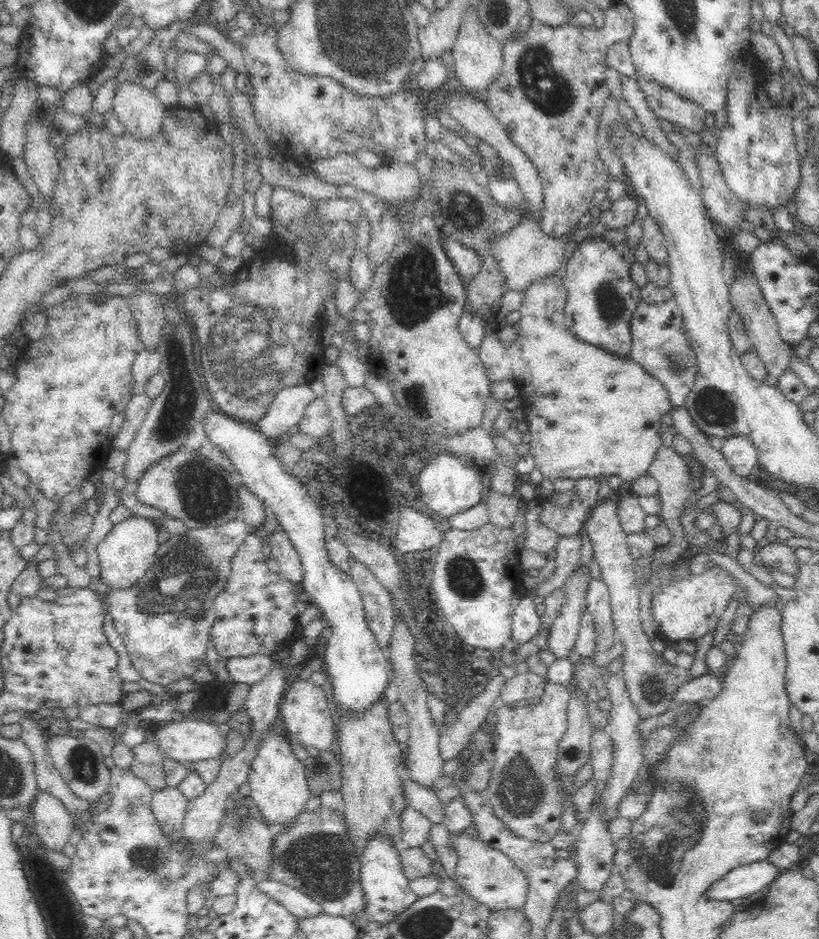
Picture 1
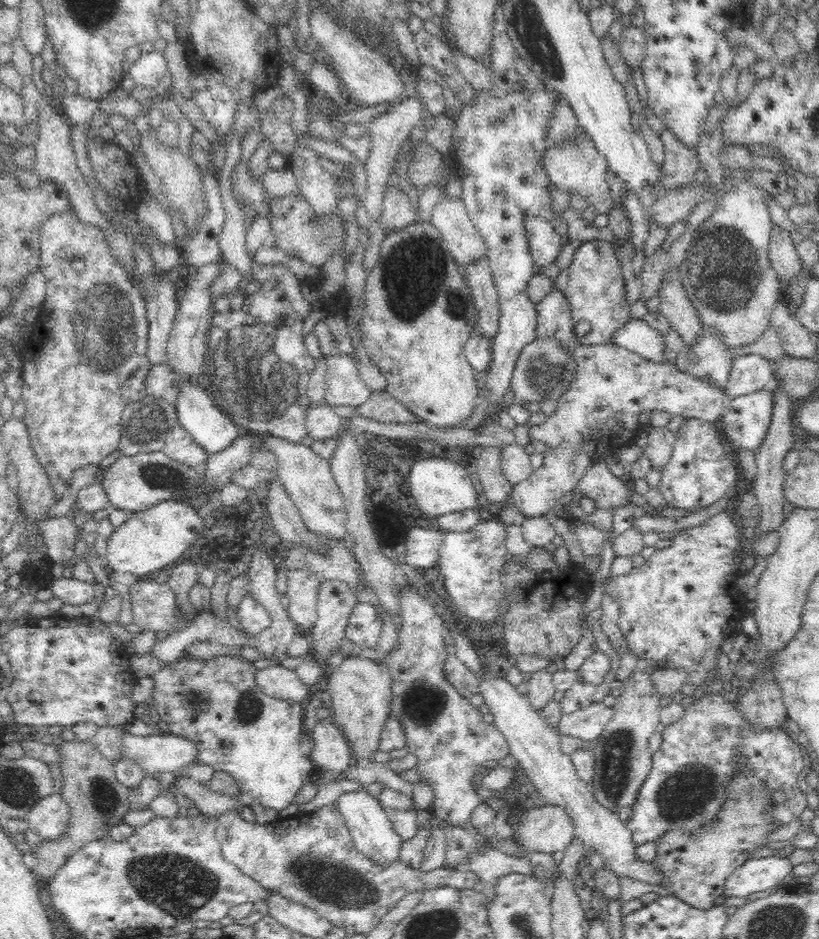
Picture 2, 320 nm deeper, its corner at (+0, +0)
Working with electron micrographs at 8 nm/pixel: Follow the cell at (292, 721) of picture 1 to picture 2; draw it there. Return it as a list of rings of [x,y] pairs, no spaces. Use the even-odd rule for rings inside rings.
[[[331,718],[318,721],[310,733],[310,739],[313,746],[309,757],[316,770],[324,770],[332,778],[338,778],[344,777],[345,772],[354,767],[345,735]]]

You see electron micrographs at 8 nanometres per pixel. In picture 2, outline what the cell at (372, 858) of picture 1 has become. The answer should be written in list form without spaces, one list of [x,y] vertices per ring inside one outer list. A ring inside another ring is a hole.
[[[352,791],[342,793],[336,800],[338,811],[344,817],[344,825],[348,829],[350,838],[355,847],[364,855],[375,861],[377,865],[388,868],[392,860],[399,858],[402,840],[396,835],[388,812],[379,803],[379,800],[370,796],[366,791]]]

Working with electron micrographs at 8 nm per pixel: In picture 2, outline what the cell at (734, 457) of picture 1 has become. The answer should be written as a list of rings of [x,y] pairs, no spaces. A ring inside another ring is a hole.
[[[769,388],[728,401],[718,424],[731,451],[758,449],[772,426],[774,392]]]

